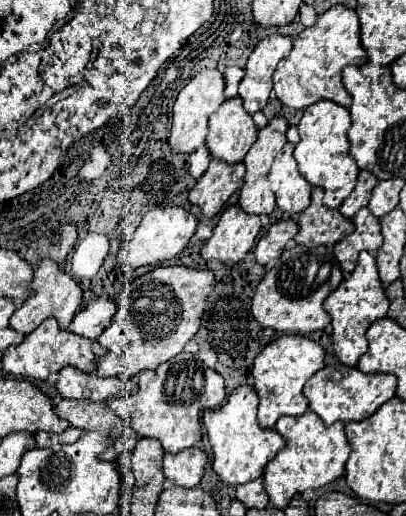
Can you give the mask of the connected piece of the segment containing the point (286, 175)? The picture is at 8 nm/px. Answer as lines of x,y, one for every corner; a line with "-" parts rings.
286,143
280,149
280,153
276,155
272,169
268,173
268,179
270,179
272,191
276,195
276,205
282,211
302,213
310,203
312,187
302,179
292,151
294,151
292,143

